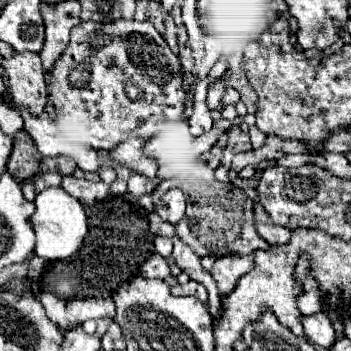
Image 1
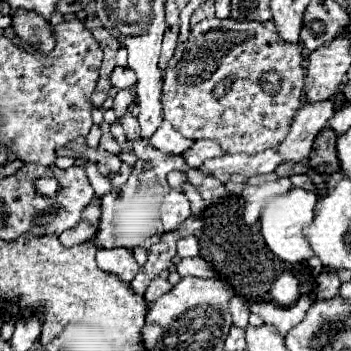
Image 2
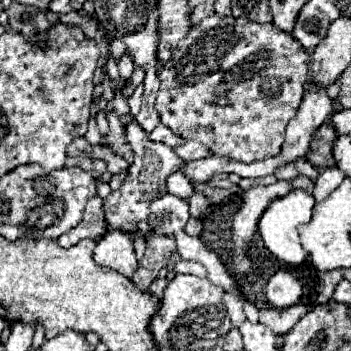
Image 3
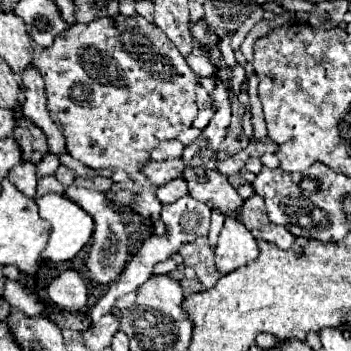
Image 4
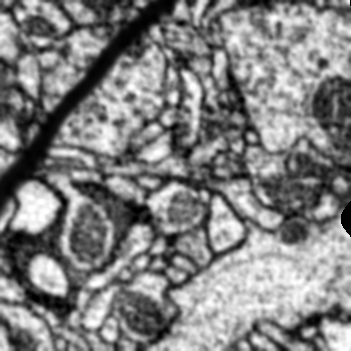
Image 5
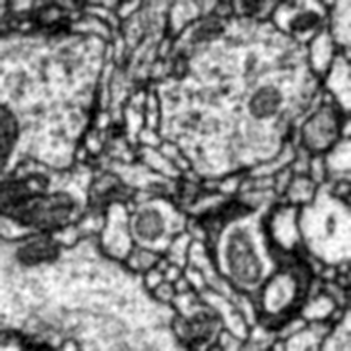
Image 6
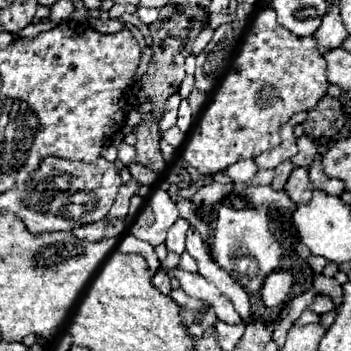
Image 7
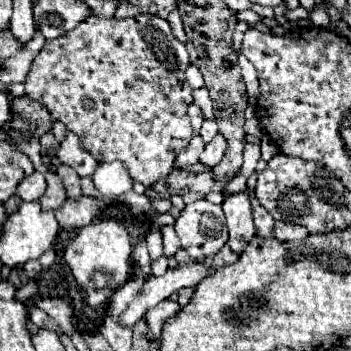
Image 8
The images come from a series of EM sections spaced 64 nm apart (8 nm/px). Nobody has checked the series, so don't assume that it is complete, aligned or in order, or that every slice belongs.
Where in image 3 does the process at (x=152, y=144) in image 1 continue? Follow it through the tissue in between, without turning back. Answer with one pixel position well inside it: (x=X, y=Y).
(x=162, y=134)

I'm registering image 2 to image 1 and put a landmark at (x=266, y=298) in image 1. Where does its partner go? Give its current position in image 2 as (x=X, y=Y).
(x=84, y=298)

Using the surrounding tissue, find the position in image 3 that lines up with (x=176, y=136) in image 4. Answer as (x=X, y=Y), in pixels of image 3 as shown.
(x=174, y=136)

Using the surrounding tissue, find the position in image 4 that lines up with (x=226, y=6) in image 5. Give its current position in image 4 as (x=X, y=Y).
(x=257, y=30)

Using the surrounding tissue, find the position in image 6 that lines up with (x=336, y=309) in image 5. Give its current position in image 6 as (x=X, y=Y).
(x=8, y=327)

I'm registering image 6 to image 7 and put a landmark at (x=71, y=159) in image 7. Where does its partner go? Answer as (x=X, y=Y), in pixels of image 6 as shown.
(x=46, y=162)

